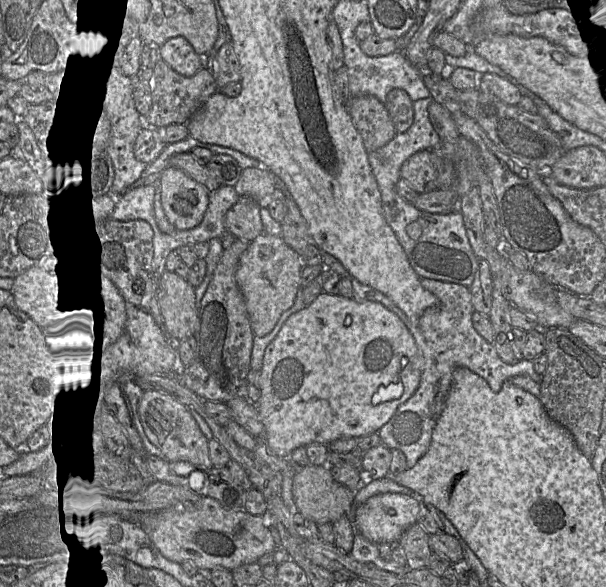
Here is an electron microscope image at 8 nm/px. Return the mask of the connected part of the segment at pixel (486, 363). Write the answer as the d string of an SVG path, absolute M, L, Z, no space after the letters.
M352 278L351 283L352 298L355 301L359 303L378 302L401 319L412 334L424 359L424 370L418 389L411 398L398 407L392 418L378 431L381 445L404 453L407 469L413 468L425 456L434 441L435 430L446 405L452 384L452 374L456 368L465 367L473 370L476 376L485 381L496 393L502 389L505 381L518 375L526 375L541 384L543 377L535 371L532 361L521 360L516 364L505 363L495 346L487 342L474 328L472 316L475 309L470 288L455 283L421 278L422 286L437 297L439 304L428 308L417 321L411 322L407 315L380 291L362 284L355 278Z

